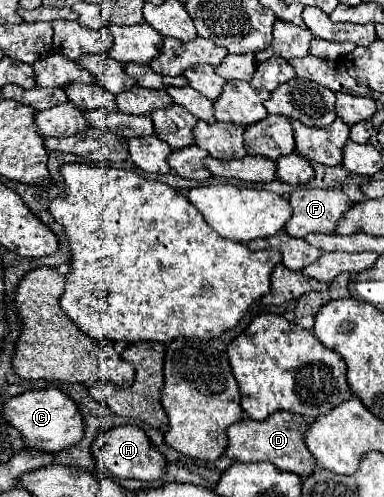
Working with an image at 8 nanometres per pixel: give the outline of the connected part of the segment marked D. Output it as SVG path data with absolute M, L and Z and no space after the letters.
M275 411L263 421L245 419L245 421L233 423L227 429L229 443L227 443L225 455L229 459L241 461L241 463L263 463L263 461L269 461L279 471L291 471L291 473L295 473L295 475L305 479L317 467L315 459L309 455L309 451L305 449L305 443L303 443L303 431L307 429L307 425L309 423L301 415L293 415L293 413L287 413L287 411Z

